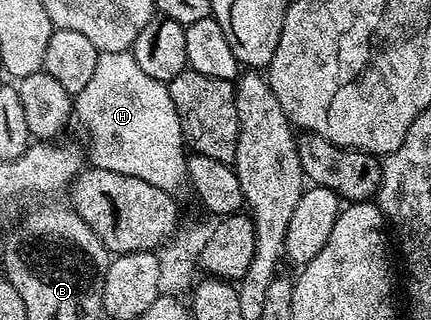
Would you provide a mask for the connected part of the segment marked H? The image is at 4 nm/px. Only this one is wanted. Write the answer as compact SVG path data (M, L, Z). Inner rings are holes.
M129 50L99 53L94 73L84 89L75 94L72 107L75 118L77 121L79 119L88 135L89 149L87 147L86 153L93 168L133 175L171 195L176 195L182 187L185 188L188 181L186 172L188 157L185 137L175 104L172 103L170 88L165 82L146 75Z

